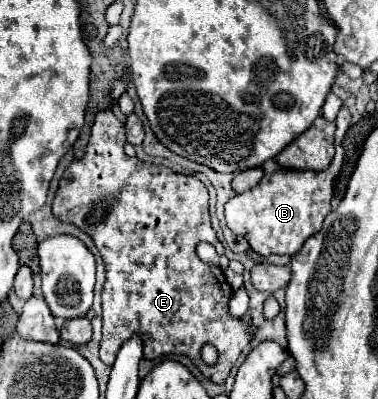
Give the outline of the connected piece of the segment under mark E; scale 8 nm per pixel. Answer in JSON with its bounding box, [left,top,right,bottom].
[52,109,256,383]

